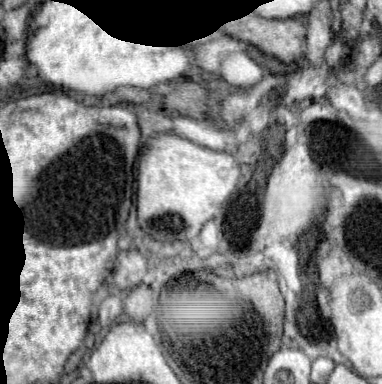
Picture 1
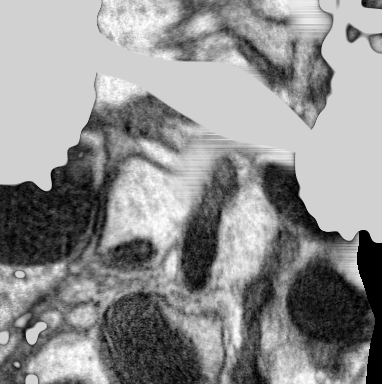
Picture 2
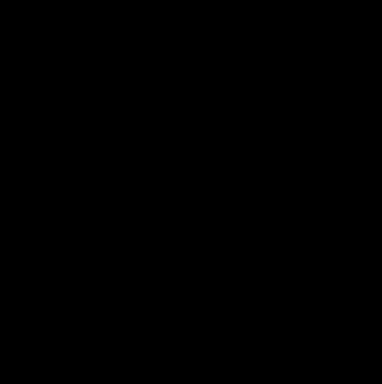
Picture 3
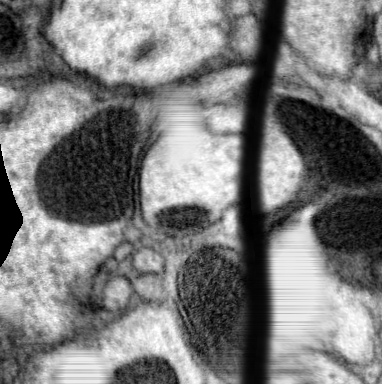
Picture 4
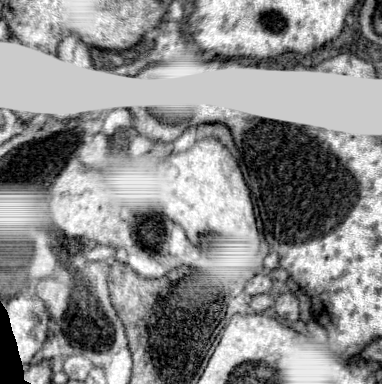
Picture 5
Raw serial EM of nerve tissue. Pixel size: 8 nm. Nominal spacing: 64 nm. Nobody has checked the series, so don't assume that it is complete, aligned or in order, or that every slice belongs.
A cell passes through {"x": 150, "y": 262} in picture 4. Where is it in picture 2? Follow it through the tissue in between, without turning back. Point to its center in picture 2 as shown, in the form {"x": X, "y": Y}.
{"x": 79, "y": 291}

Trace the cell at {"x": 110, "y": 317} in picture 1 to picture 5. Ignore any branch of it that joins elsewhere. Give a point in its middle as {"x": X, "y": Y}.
{"x": 286, "y": 304}

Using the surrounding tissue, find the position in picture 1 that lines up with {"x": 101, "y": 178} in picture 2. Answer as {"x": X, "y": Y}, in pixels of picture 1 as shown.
{"x": 135, "y": 151}

